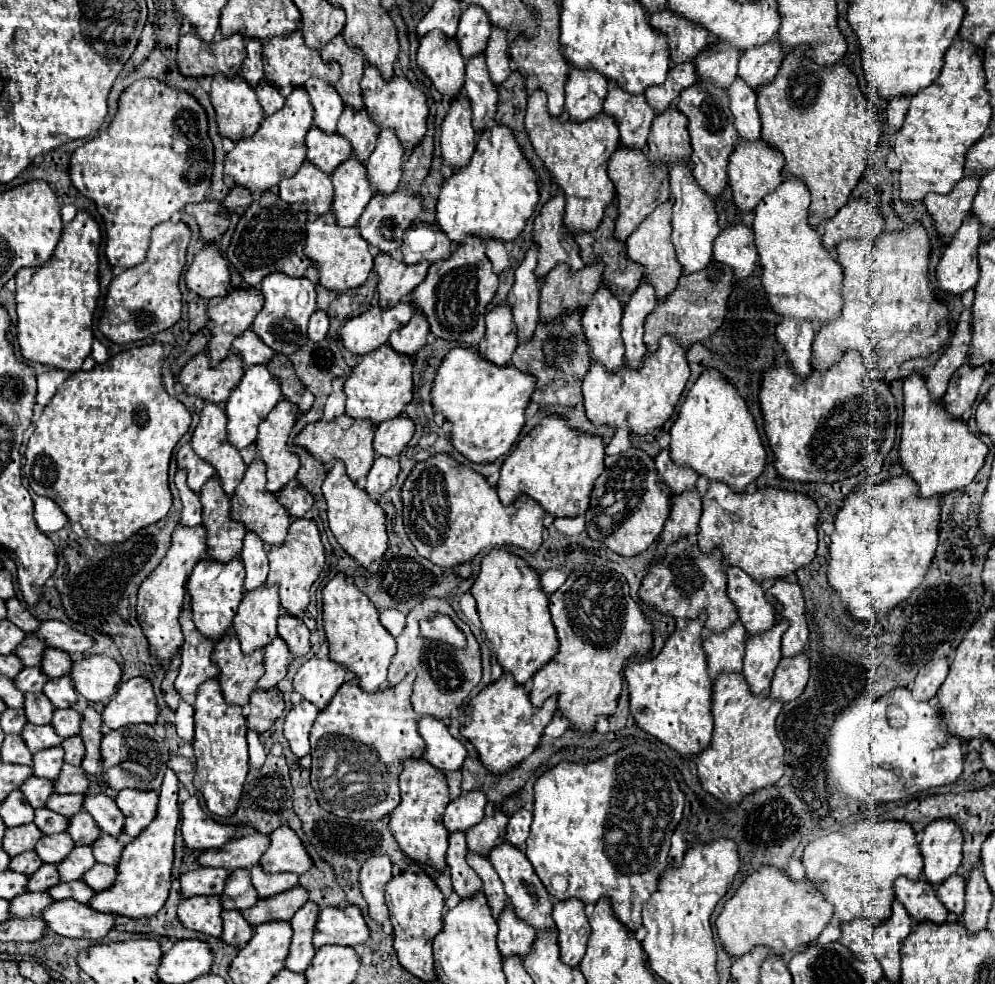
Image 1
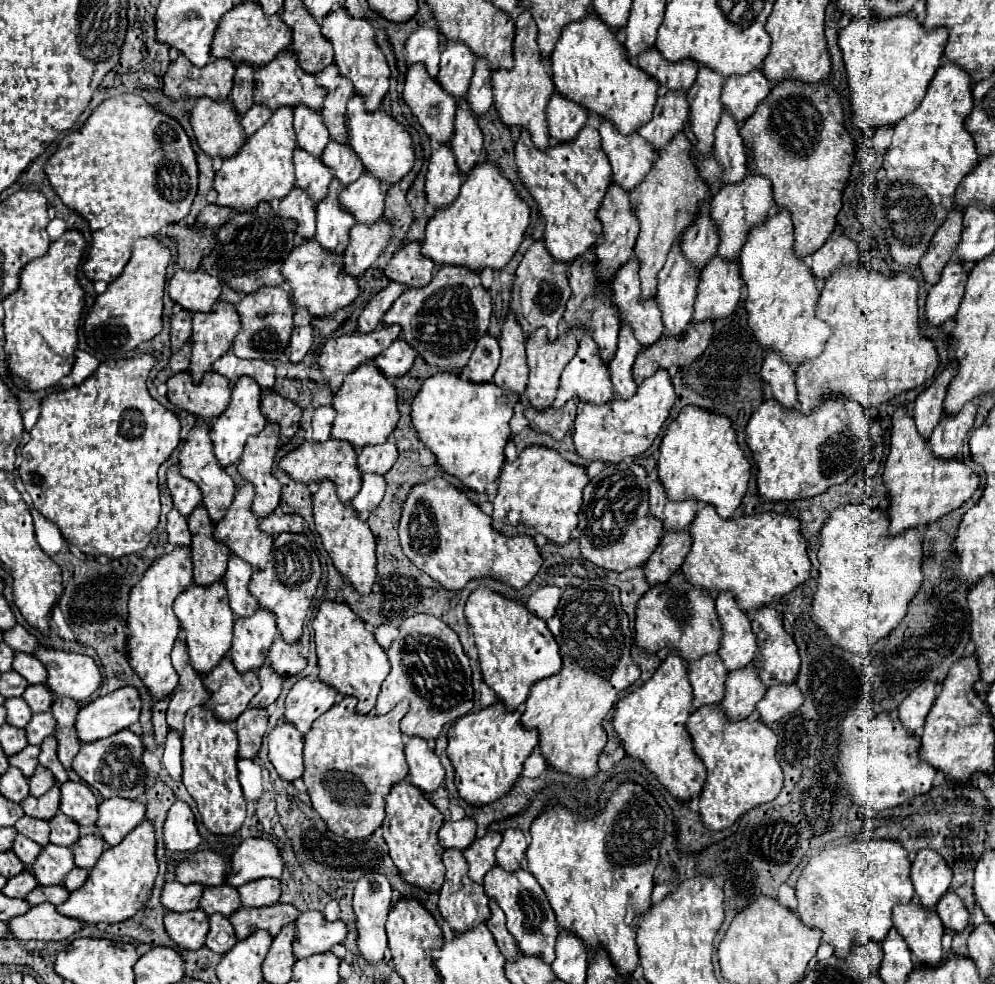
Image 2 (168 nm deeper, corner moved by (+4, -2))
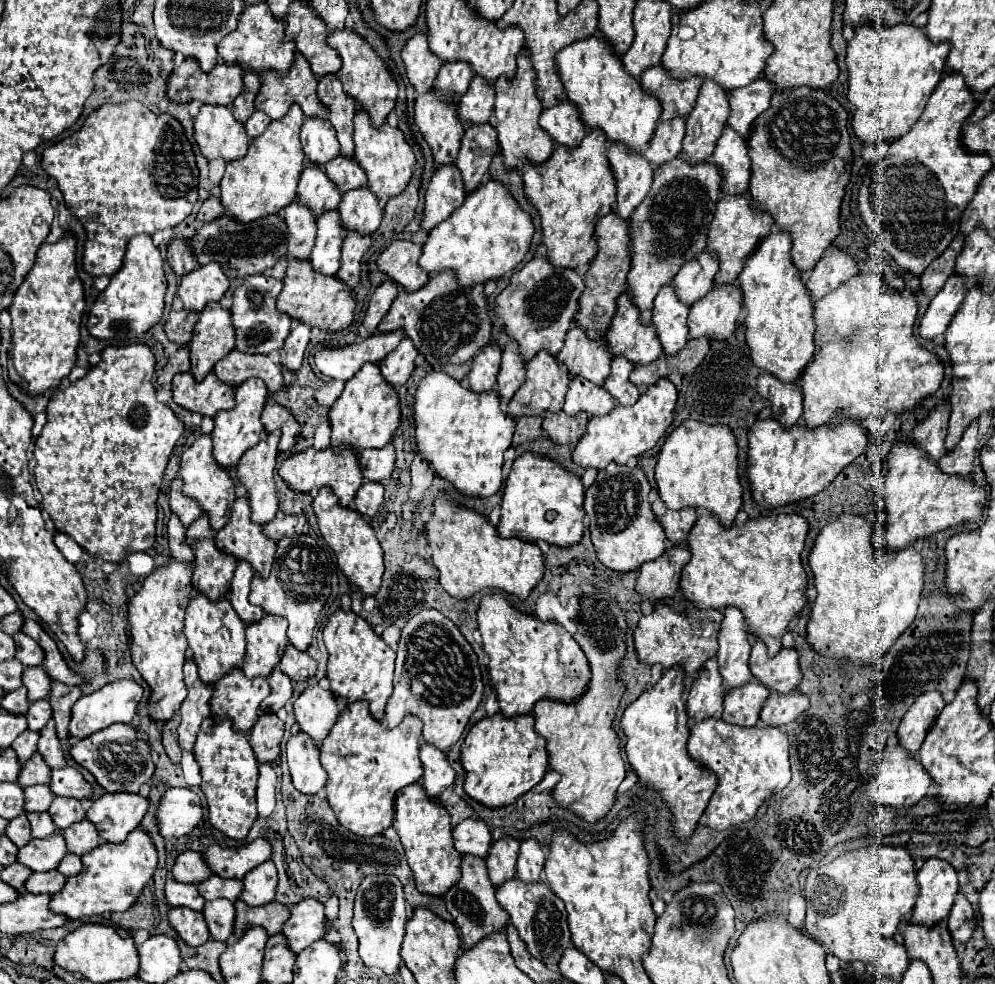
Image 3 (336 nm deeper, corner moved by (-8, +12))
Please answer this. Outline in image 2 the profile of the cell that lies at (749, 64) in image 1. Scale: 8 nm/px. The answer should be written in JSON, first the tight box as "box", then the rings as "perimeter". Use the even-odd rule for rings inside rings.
{"box":[721,68,769,122],"perimeter":[[[755,68],[743,76],[729,76],[723,86],[721,102],[739,122],[743,122],[751,116],[751,112],[755,112],[757,104],[769,94],[769,90],[769,78],[761,72],[761,68]]]}

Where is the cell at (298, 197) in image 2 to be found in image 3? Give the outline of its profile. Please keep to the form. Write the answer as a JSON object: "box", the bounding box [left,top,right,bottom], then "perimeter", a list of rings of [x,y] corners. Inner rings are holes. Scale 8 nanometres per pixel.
{"box":[283,202,315,260],"perimeter":[[[293,202],[283,210],[283,220],[287,224],[287,256],[307,260],[315,242],[315,218],[305,210],[305,206]]]}

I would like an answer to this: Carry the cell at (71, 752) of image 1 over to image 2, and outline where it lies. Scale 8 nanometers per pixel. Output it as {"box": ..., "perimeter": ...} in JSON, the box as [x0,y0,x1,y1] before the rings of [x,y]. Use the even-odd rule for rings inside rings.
{"box":[41,736,69,784],"perimeter":[[[49,736],[49,740],[45,740],[45,744],[41,744],[41,764],[45,768],[49,768],[53,772],[53,776],[57,776],[59,784],[65,784],[69,780],[69,776],[67,776],[67,770],[63,768],[63,764],[59,762],[57,744],[59,742],[55,736]]]}

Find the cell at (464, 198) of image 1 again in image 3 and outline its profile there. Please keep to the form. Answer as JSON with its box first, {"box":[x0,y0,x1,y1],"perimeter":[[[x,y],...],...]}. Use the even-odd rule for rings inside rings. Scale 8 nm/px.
{"box":[419,180,531,288],"perimeter":[[[491,180],[469,194],[461,208],[457,208],[447,220],[429,232],[419,266],[429,274],[451,270],[459,286],[471,288],[485,284],[487,280],[499,280],[507,272],[515,270],[529,250],[531,236],[531,216],[521,210],[501,182]]]}

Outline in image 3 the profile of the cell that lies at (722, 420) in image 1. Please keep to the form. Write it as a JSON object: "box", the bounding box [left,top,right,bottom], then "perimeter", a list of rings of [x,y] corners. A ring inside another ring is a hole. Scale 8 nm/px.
{"box":[655,420,741,528],"perimeter":[[[695,420],[675,428],[659,450],[655,466],[657,492],[669,510],[705,508],[723,528],[731,528],[741,508],[741,484],[737,474],[737,442],[727,426],[707,426]]]}

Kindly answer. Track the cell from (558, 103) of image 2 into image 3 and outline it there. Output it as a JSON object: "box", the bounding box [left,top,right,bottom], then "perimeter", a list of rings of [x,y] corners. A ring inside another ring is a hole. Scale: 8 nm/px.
{"box":[539,102,587,148],"perimeter":[[[561,102],[561,106],[555,106],[553,110],[543,110],[539,126],[553,138],[553,142],[567,148],[577,148],[587,134],[585,126],[581,126],[581,118],[577,118],[577,110],[573,110],[569,102]]]}

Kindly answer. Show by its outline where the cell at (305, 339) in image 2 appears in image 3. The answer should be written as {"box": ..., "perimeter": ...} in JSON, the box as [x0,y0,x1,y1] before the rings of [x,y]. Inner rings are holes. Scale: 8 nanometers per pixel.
{"box":[279,324,311,370],"perimeter":[[[299,324],[297,328],[291,330],[291,334],[287,336],[285,344],[279,350],[279,364],[287,370],[299,370],[301,362],[303,362],[303,352],[309,344],[309,336],[311,330],[305,324]]]}

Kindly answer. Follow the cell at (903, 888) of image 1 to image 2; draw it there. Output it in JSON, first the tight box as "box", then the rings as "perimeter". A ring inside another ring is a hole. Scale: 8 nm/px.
{"box":[893,902,945,964],"perimeter":[[[919,902],[897,904],[893,908],[893,926],[921,964],[939,964],[943,960],[941,936],[945,928],[935,910],[923,908]]]}

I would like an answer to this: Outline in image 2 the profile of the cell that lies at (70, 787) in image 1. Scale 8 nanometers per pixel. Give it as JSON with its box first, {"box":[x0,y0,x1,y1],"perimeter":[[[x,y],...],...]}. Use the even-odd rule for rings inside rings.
{"box":[29,768,57,796],"perimeter":[[[37,768],[37,772],[29,778],[29,786],[31,786],[31,796],[43,796],[45,792],[49,792],[53,786],[57,786],[55,776],[47,770],[47,768]]]}

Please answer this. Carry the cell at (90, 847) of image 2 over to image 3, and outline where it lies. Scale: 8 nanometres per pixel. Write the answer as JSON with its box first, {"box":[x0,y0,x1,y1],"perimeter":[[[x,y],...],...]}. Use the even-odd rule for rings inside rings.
{"box":[59,820,101,856],"perimeter":[[[87,820],[75,822],[73,826],[59,830],[59,834],[65,838],[67,852],[73,852],[77,856],[81,856],[81,854],[85,854],[101,844],[101,840],[97,838],[97,828]]]}

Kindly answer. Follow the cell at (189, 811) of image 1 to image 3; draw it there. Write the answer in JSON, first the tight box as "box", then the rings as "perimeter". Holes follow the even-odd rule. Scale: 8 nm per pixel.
{"box":[155,788,201,838],"perimeter":[[[169,788],[161,794],[155,818],[163,838],[181,838],[197,828],[201,820],[201,800],[189,788]]]}

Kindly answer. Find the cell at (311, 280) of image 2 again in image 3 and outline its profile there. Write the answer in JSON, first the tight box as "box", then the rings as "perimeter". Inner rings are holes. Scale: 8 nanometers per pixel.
{"box":[277,258,355,332],"perimeter":[[[291,258],[283,278],[283,290],[277,296],[277,310],[321,332],[339,332],[351,324],[355,300],[353,292],[345,284],[337,282],[335,276],[317,274],[313,268],[309,268],[309,262],[293,262]]]}

